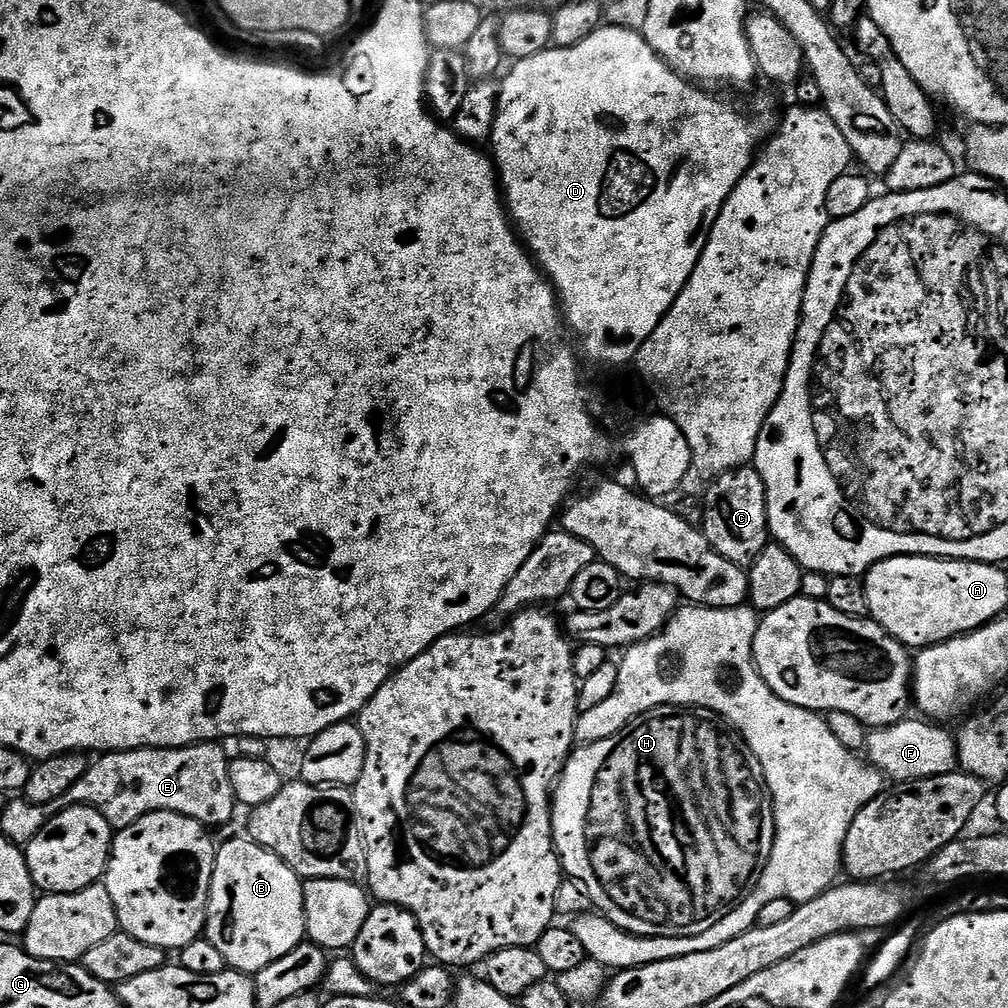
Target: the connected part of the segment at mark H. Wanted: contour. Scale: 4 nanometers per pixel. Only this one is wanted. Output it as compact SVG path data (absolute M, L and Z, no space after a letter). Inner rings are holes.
M666 704L638 718L610 738L577 747L564 761L564 769L554 785L552 797L552 841L560 855L563 871L581 885L591 900L591 907L616 924L624 932L634 936L693 936L718 926L718 922L741 898L748 895L760 881L764 861L770 858L774 846L774 810L764 771L758 758L748 749L748 744L735 728L720 719L717 712L705 708L689 708Z

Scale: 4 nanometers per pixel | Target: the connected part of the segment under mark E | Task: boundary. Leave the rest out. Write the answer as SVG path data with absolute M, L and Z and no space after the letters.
M220 742L192 744L188 748L139 748L125 752L106 752L100 760L89 763L88 772L80 781L62 794L59 803L64 806L87 804L89 808L99 808L106 822L114 830L128 828L138 818L155 812L177 812L191 820L215 830L219 824L228 824L238 811L234 786L230 784L230 757L224 752Z

